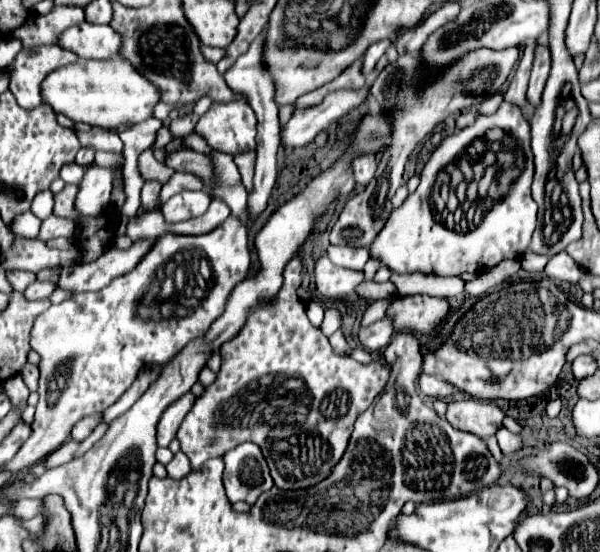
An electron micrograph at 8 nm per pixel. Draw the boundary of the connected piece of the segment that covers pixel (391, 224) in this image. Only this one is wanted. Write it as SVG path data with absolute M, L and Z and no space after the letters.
M507 103L507 131L519 139L525 157L525 171L513 181L507 195L485 213L483 221L469 233L449 231L443 223L437 223L431 215L429 195L435 185L435 175L453 163L475 137L481 137L489 129L489 117L479 115L473 127L453 133L443 139L443 143L431 153L427 165L421 171L419 187L405 199L405 203L391 211L383 231L375 237L369 247L369 257L377 259L381 265L389 267L393 273L439 273L439 275L461 275L461 273L483 273L503 259L519 259L531 243L531 235L537 227L537 203L531 199L533 181L533 154L529 147L529 121L523 117L517 105Z

